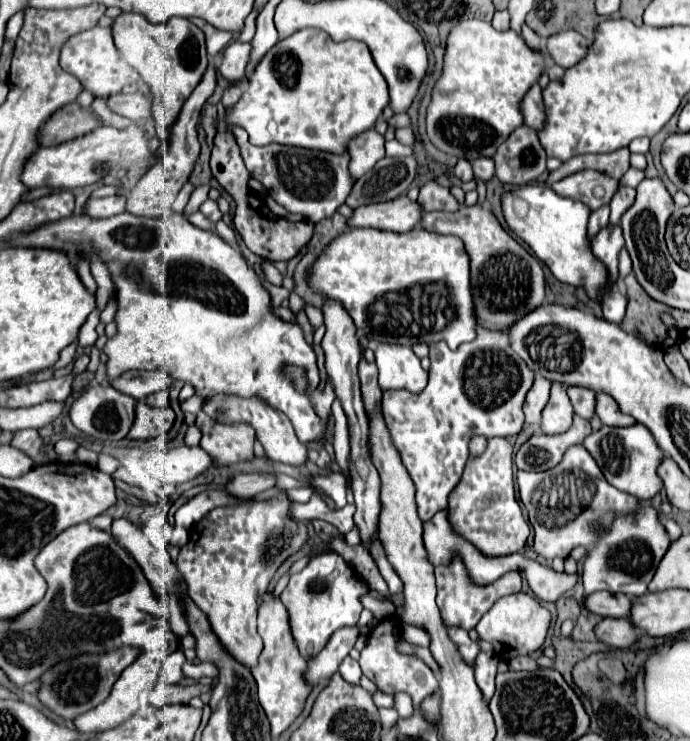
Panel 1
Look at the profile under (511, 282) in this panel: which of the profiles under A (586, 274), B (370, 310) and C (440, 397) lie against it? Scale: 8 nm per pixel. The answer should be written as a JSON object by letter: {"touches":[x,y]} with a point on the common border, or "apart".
{"A":{"touches":[538,258]},"B":{"touches":[468,264]},"C":{"touches":[492,330]}}

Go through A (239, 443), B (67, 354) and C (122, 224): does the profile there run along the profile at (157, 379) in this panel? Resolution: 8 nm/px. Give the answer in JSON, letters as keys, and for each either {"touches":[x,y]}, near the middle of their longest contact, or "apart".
{"A":"apart","B":"apart","C":{"touches":[145,370]}}

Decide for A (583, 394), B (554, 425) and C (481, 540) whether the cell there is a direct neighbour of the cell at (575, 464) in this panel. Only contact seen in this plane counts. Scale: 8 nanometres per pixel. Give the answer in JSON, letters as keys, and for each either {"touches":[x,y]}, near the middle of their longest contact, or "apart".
{"A":"apart","B":"apart","C":{"touches":[525,515]}}

